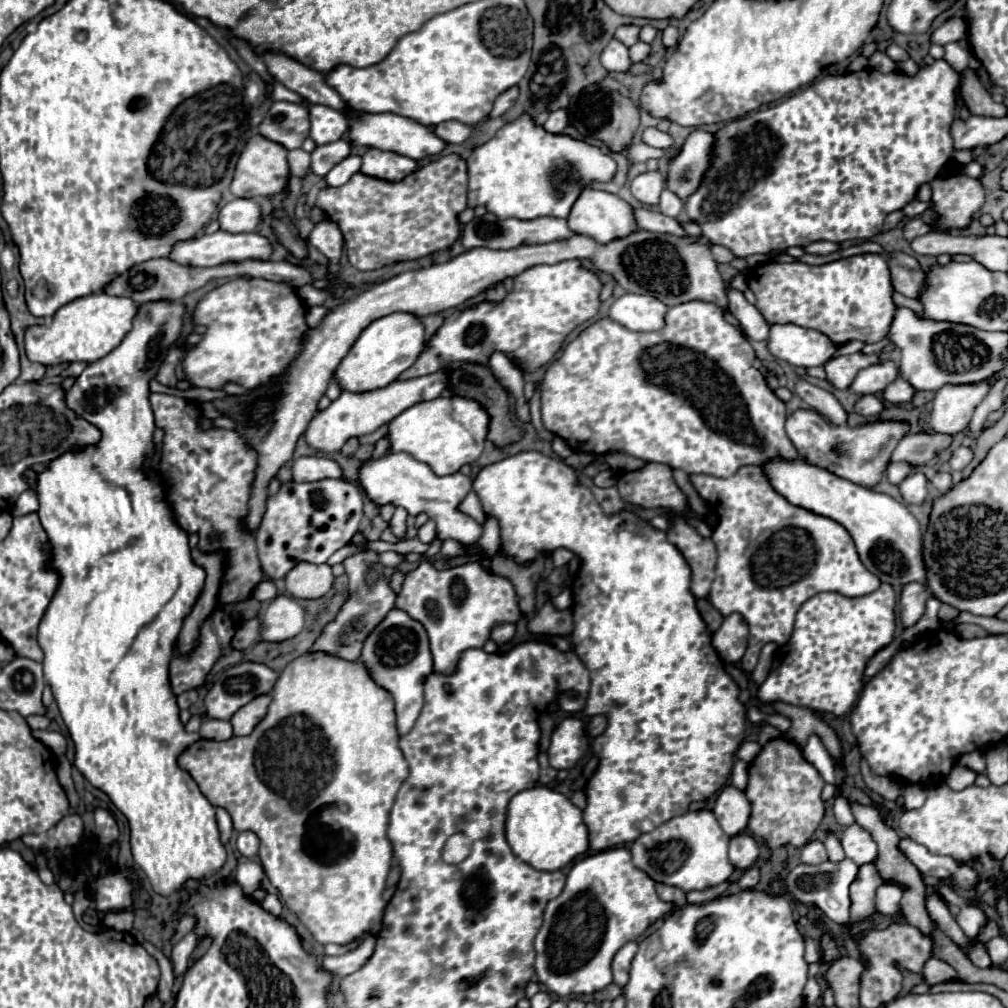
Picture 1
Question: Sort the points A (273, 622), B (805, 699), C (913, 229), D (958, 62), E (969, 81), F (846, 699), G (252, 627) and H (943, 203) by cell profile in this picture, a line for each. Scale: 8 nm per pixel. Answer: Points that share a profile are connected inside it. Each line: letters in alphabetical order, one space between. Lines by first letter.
A
B F
C
D
E
G
H

